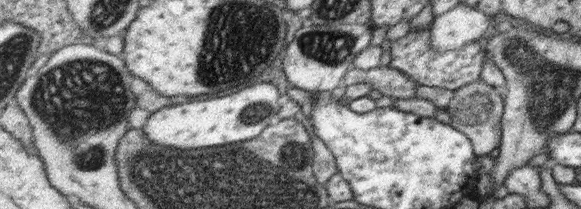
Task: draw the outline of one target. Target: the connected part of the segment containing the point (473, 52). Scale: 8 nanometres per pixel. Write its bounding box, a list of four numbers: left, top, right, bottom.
[390,25,486,89]

